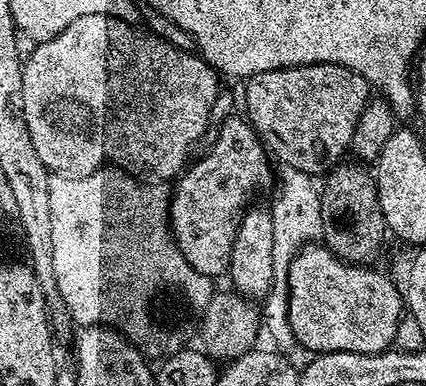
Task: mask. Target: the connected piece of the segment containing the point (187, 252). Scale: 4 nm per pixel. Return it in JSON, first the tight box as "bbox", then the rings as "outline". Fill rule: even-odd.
{"bbox":[169,116,273,279],"outline":[[[242,116],[239,117],[224,119],[211,150],[174,182],[175,193],[173,189],[169,197],[169,224],[175,244],[179,246],[181,255],[187,260],[189,267],[193,267],[193,271],[212,279],[218,279],[222,273],[224,276],[228,272],[231,264],[231,248],[237,235],[239,220],[243,218],[248,206],[254,202],[251,200],[254,199],[255,192],[265,188],[269,183],[271,185],[273,181],[273,165],[269,160],[268,150],[260,141],[258,133],[252,129],[251,122]]]}

